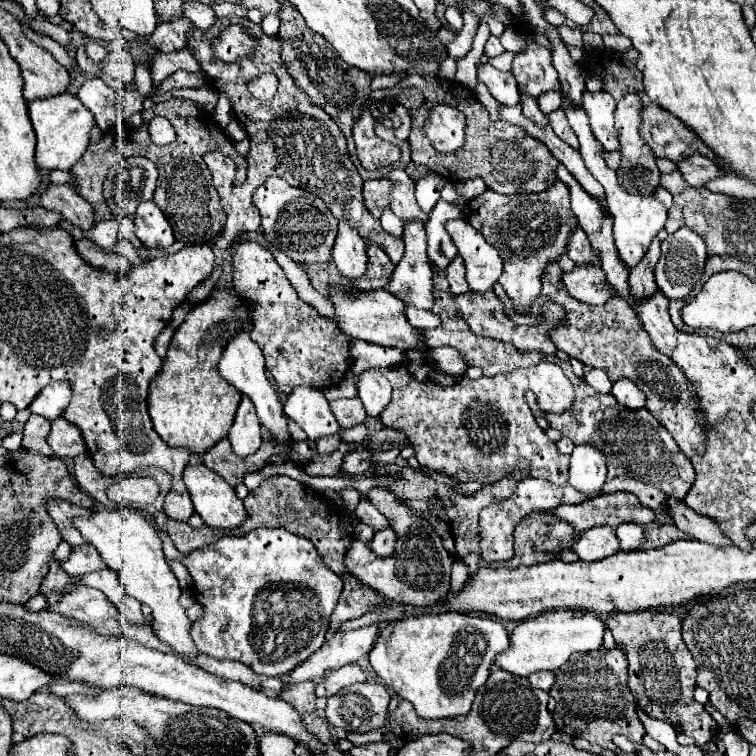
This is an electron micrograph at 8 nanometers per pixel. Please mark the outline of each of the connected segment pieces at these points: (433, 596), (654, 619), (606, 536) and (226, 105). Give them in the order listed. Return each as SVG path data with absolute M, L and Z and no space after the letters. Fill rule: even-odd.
M374 488L366 494L366 498L388 518L390 527L397 534L395 552L384 562L376 564L356 564L356 548L348 548L344 554L344 566L350 576L360 580L362 584L374 588L390 602L398 602L410 606L414 610L426 610L438 604L450 588L450 566L454 558L442 544L442 538L436 534L432 524L426 520L422 512L412 510L406 502L402 502L388 488Z
M646 610L612 614L606 622L616 644L628 658L628 686L638 706L654 718L680 724L682 732L692 736L698 746L714 740L714 734L718 734L718 724L710 712L692 696L696 688L696 662L682 642L680 618L668 612Z
M596 526L592 530L584 530L578 534L578 540L572 544L572 550L588 562L612 556L620 550L620 540L616 536L616 528L612 526Z
M220 94L218 104L216 104L216 110L214 110L214 120L216 120L216 124L218 124L222 130L226 130L228 124L232 122L232 118L234 118L234 114L232 114L230 102L228 102L228 98L224 98L224 94Z

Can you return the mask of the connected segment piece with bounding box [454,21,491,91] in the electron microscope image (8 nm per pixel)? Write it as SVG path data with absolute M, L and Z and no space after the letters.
M481 21L470 52L464 58L457 61L454 80L460 86L464 86L464 88L472 91L475 89L477 83L476 62L484 54L484 46L490 35L488 25L484 21Z

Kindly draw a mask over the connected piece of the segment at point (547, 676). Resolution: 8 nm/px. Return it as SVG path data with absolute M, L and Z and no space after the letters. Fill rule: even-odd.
M548 670L536 672L536 674L530 674L530 676L528 676L528 680L530 680L532 686L536 686L536 688L540 688L540 690L546 690L546 692L552 688L554 678L556 678L554 672L548 672Z

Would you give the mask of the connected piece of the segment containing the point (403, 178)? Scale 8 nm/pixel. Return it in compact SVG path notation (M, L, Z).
M392 170L388 174L388 180L394 184L392 192L390 192L390 208L392 212L406 220L412 218L422 218L428 220L428 216L418 208L416 198L414 198L414 180L410 180L410 176L404 170Z

